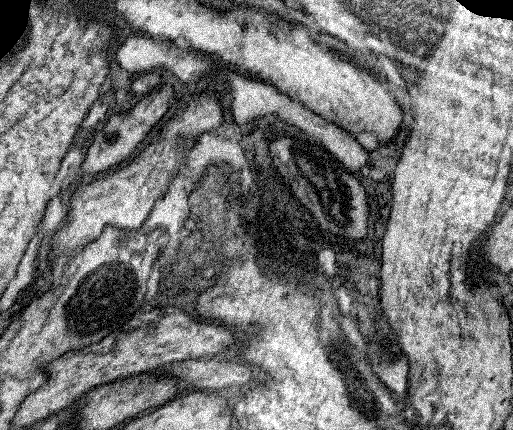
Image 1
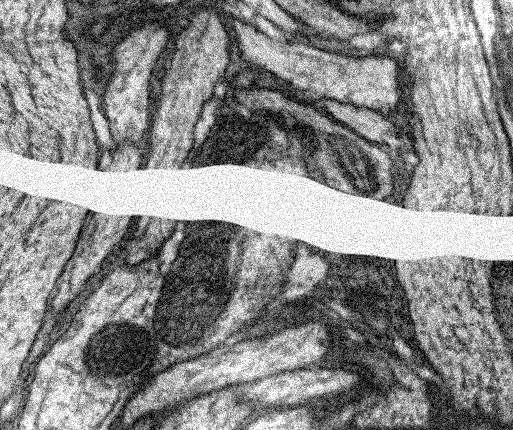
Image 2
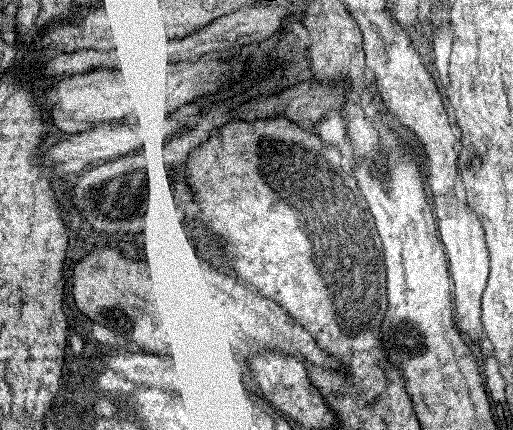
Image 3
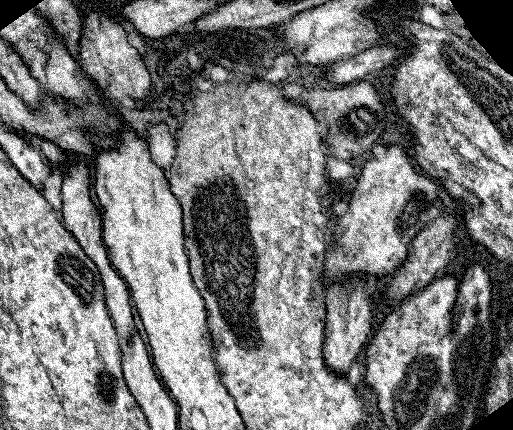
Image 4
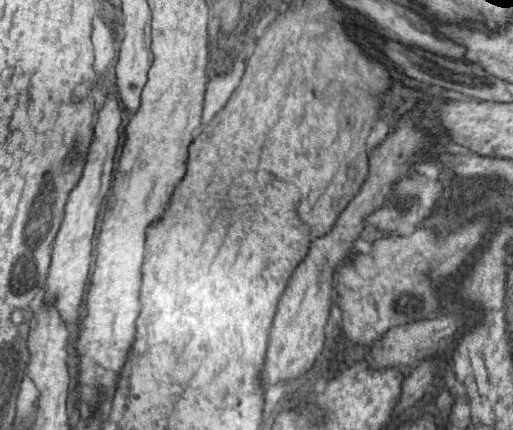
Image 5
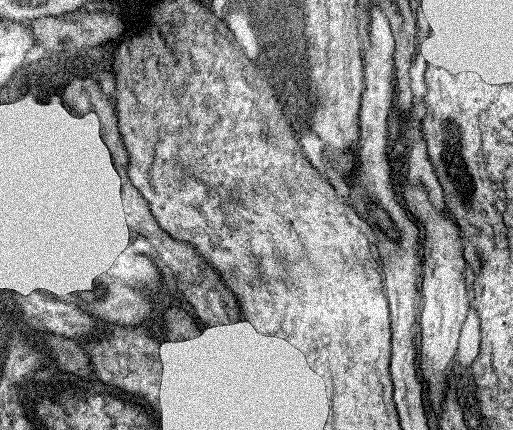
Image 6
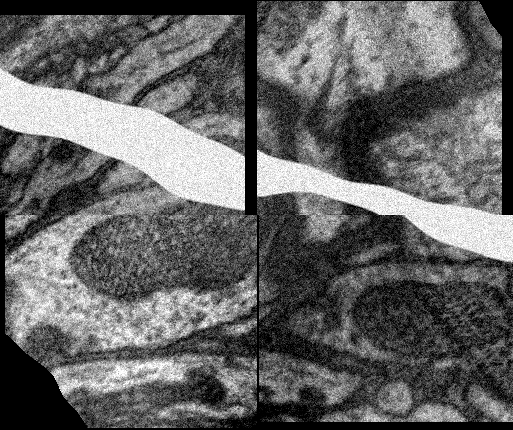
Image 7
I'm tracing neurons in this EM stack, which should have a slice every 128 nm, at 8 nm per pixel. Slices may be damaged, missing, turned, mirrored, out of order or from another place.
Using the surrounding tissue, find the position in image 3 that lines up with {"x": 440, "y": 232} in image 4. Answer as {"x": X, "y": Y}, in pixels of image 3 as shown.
{"x": 89, "y": 344}

